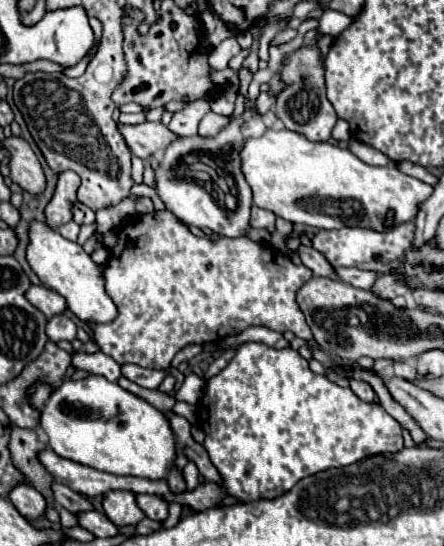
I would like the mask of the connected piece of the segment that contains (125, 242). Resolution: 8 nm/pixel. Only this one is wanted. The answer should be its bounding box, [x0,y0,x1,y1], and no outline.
[89,212,313,368]

